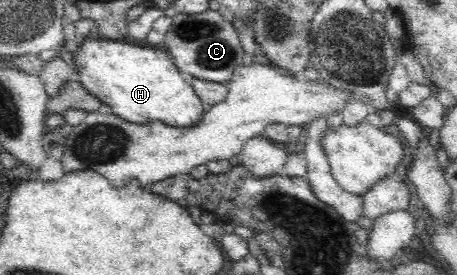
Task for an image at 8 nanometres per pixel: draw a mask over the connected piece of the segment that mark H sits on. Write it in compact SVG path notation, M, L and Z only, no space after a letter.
M92 31L85 36L77 51L72 53L72 59L74 61L72 69L78 75L79 84L97 100L108 105L113 114L129 123L143 124L147 121L162 121L171 127L190 128L191 125L201 121L201 116L205 111L202 101L195 94L191 84L179 76L180 71L162 47L138 46L124 39L115 41L100 37Z

